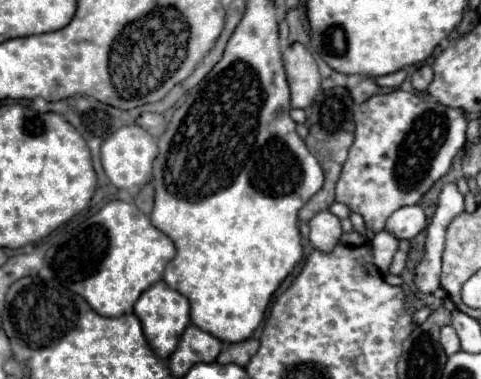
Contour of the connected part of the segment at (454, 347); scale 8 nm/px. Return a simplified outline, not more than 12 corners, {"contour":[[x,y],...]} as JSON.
{"contour":[[451,326],[441,328],[441,346],[447,356],[461,350]]}

